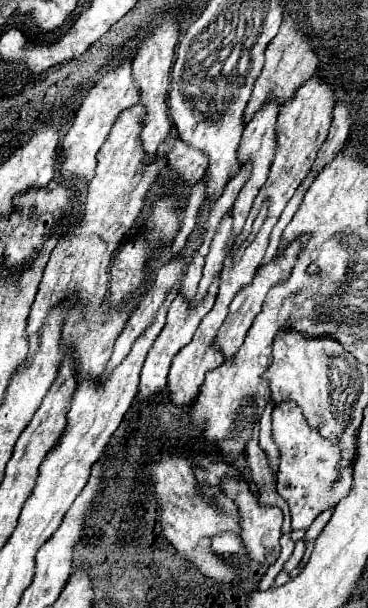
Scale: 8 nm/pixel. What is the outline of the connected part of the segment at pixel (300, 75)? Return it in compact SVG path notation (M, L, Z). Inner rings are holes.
M287 16L285 22L281 24L279 34L269 42L269 46L265 50L263 72L255 80L253 98L249 98L249 106L245 108L245 124L249 122L249 118L253 114L257 114L257 110L261 110L261 102L265 102L265 98L269 98L269 94L277 94L277 102L281 102L281 106L285 102L289 102L289 98L293 98L293 94L297 92L297 86L301 82L305 82L307 78L311 78L315 68L317 68L317 56L313 52L313 46L307 42L307 36L299 30L297 18Z

